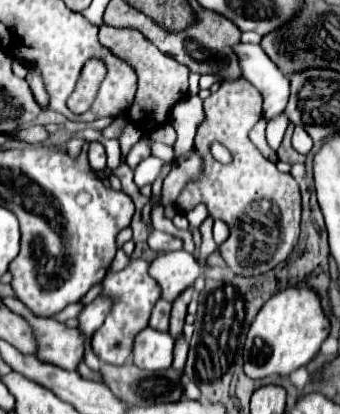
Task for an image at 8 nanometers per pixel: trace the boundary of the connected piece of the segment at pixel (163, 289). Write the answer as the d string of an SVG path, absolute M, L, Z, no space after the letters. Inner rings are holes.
M184 250L158 256L150 264L150 276L158 282L160 296L166 302L174 302L174 298L178 298L182 290L190 288L196 282L196 278L202 276L202 272L204 270L198 264L198 260Z

